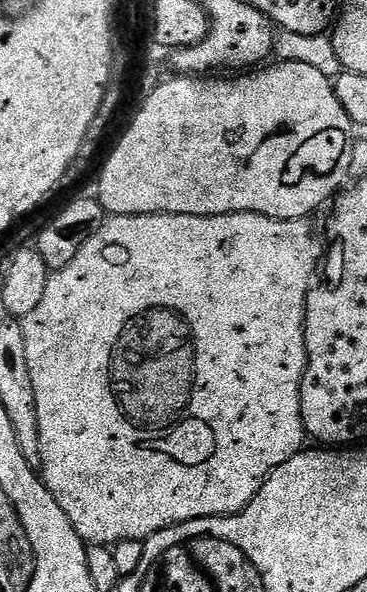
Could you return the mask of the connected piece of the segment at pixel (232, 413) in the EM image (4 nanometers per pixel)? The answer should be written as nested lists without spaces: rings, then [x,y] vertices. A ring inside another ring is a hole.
[[[230,213],[229,215],[113,215],[105,218],[104,223],[89,239],[82,249],[66,265],[66,269],[49,274],[46,285],[46,297],[22,321],[24,340],[26,341],[26,365],[30,369],[30,381],[34,389],[34,401],[38,409],[38,445],[40,446],[40,466],[38,474],[43,479],[46,489],[58,501],[62,513],[70,517],[70,525],[88,545],[128,545],[131,539],[143,541],[154,533],[167,527],[173,527],[195,519],[211,519],[213,515],[237,515],[262,489],[265,479],[278,469],[290,457],[305,450],[306,432],[302,421],[302,405],[300,390],[302,377],[306,373],[306,333],[304,318],[306,317],[306,301],[308,288],[312,286],[322,263],[322,255],[316,252],[316,239],[312,236],[311,222],[308,219],[271,219],[258,213]]]

